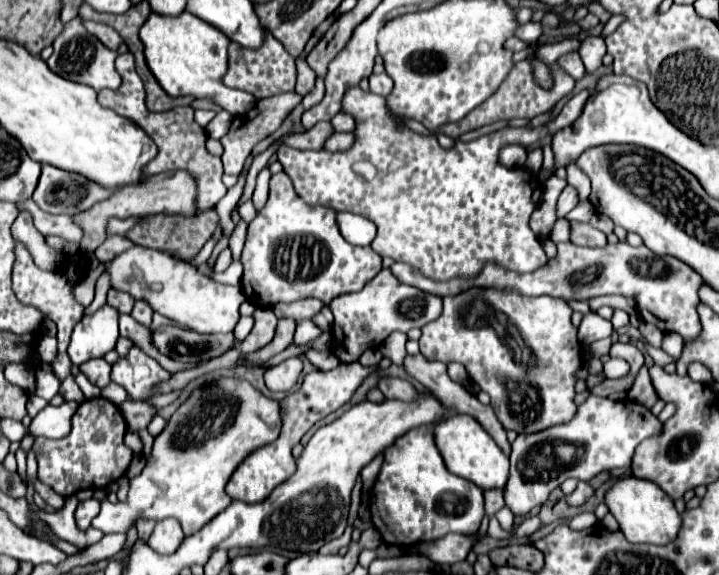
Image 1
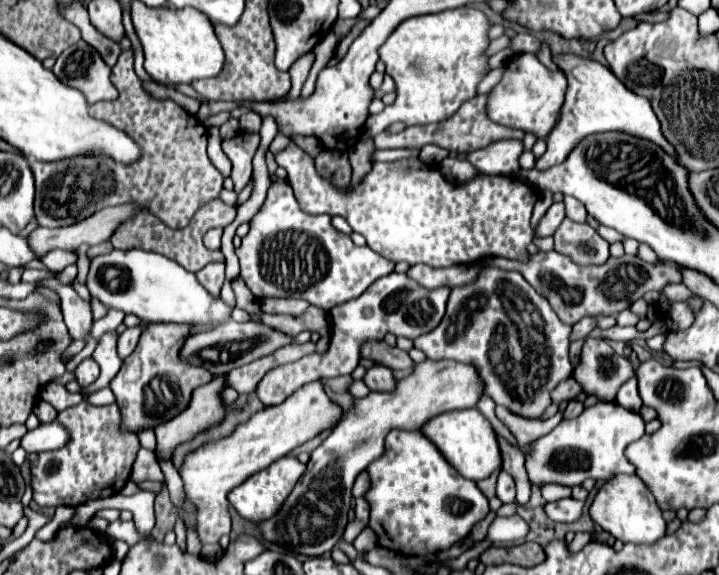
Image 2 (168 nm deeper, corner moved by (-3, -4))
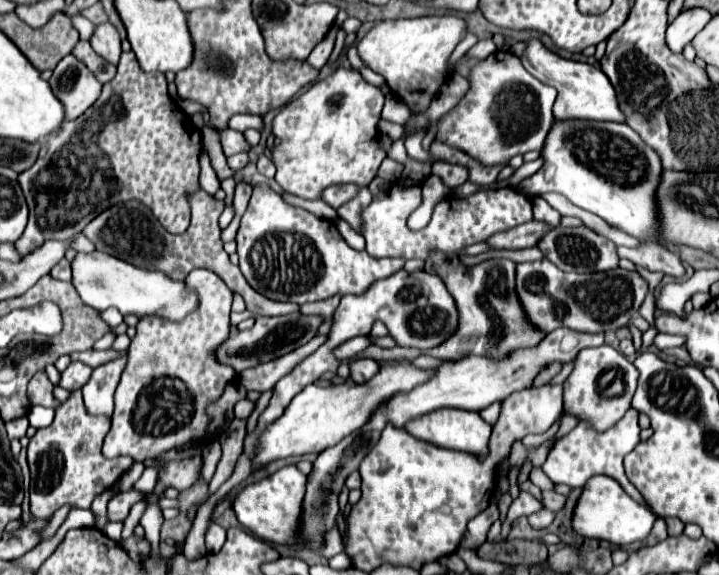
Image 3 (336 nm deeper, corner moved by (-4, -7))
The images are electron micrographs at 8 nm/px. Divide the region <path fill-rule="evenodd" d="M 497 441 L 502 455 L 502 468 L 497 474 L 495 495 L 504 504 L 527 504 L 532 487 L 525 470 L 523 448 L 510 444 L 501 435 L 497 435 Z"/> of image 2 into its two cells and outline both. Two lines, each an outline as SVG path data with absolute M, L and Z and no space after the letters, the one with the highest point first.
M497 435L497 441L502 455L502 468L513 476L516 486L516 501L520 505L529 503L531 484L525 470L525 453L520 446L510 444L504 436Z
M499 471L497 474L497 482L495 484L495 495L502 503L509 504L516 501L516 486L513 476L505 472Z

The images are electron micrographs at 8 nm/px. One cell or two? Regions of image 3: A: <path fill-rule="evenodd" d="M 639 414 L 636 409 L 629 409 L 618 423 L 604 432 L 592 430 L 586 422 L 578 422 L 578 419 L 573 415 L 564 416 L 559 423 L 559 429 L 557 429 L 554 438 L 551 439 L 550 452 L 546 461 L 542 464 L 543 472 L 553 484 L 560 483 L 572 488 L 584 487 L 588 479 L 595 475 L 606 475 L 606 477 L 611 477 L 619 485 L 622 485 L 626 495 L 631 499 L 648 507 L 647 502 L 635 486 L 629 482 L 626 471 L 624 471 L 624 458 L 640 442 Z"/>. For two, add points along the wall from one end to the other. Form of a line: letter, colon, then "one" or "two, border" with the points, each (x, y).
A: two, border (578, 422), (565, 434), (552, 445)

